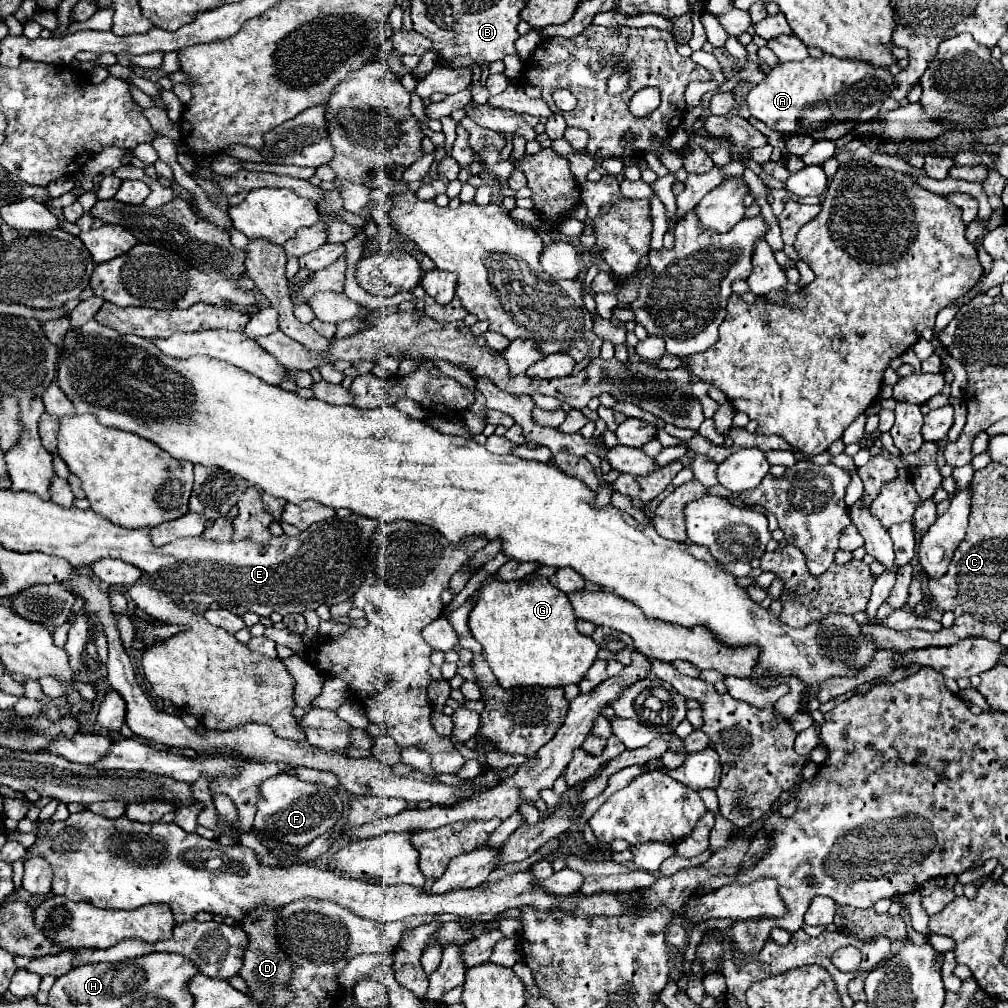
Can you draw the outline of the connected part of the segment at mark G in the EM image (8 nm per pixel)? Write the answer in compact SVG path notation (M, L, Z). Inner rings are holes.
M488 577L470 599L474 599L472 611L468 615L470 633L484 647L484 659L488 661L502 687L564 687L570 683L580 683L586 671L596 661L598 645L590 637L578 633L576 615L568 601L568 595L560 593L560 589L556 589L546 577L536 577L532 581L502 581L496 577Z

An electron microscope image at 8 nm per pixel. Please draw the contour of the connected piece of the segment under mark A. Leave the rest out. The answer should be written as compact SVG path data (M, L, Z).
M824 53L820 59L808 57L800 63L778 63L766 73L766 79L758 83L746 97L748 109L752 117L760 119L774 131L810 131L810 137L820 141L836 141L840 137L850 135L850 129L856 127L858 123L872 121L876 113L880 111L880 105L888 99L890 89L892 89L892 75L888 69L874 69L868 63L856 61L856 59L840 59L834 55Z

